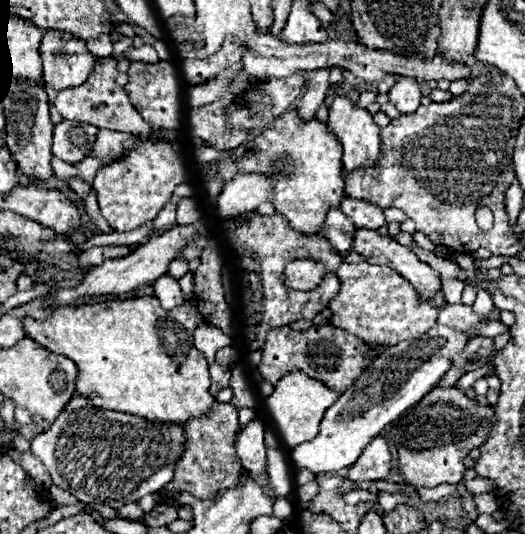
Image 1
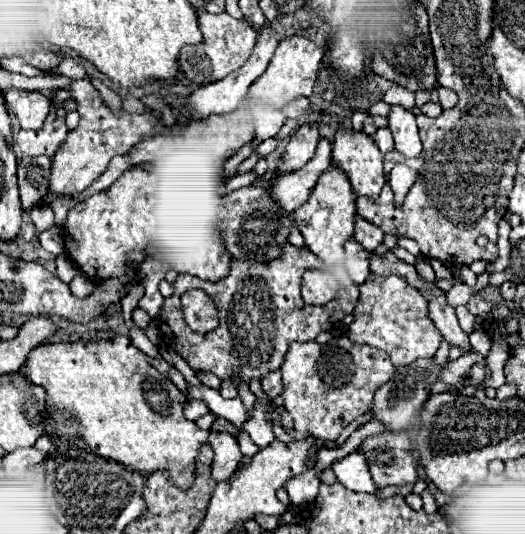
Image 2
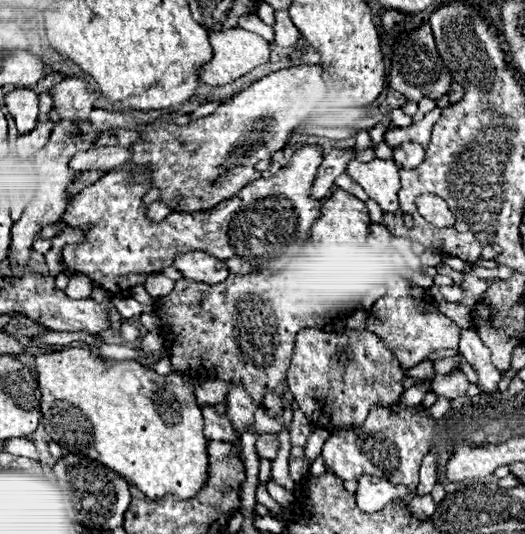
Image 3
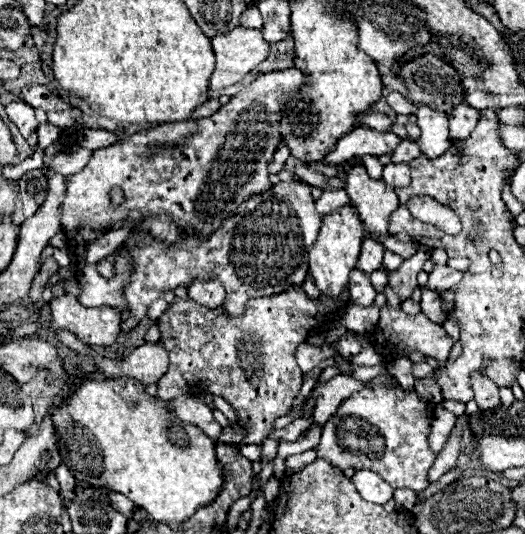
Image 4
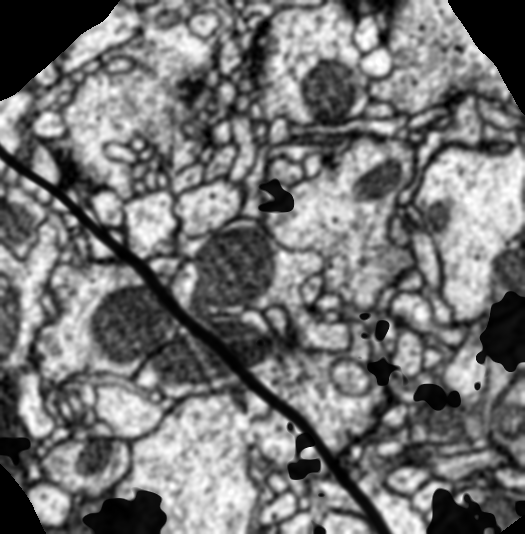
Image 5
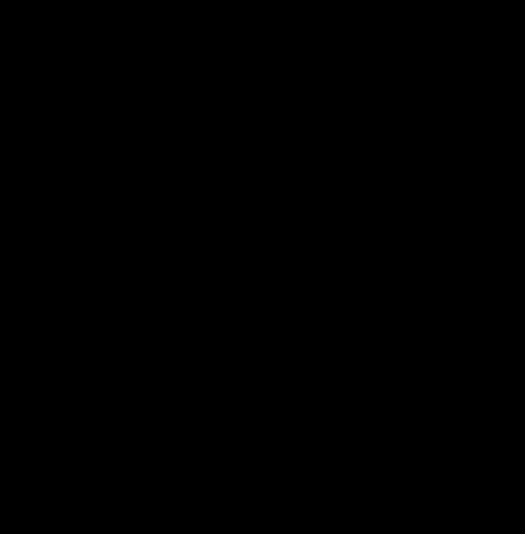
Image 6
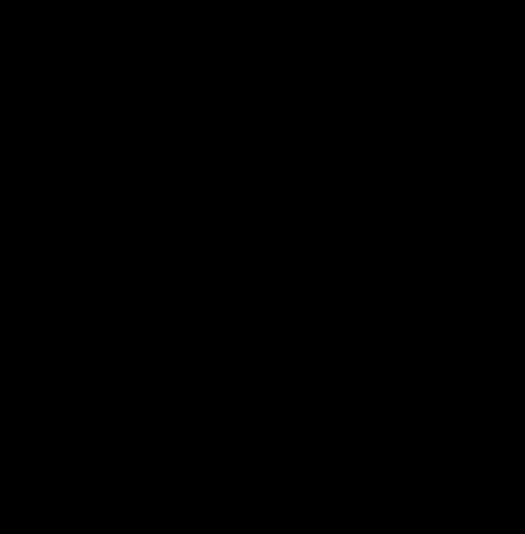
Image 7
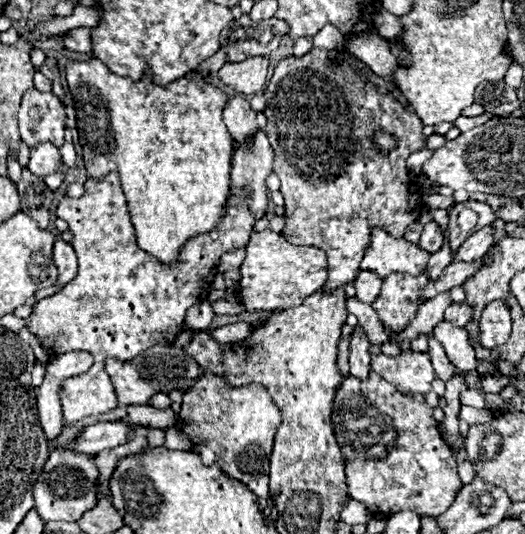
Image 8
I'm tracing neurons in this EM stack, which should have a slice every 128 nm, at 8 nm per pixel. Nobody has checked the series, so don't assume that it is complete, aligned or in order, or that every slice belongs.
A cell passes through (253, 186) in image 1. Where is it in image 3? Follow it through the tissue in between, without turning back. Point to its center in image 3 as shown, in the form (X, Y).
(334, 165)

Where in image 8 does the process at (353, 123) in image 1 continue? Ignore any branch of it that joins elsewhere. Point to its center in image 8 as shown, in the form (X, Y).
(387, 257)

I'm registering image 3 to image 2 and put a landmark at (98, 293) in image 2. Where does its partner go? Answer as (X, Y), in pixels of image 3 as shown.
(95, 293)

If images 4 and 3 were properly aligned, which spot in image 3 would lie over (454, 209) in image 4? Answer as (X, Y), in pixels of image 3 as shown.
(465, 212)

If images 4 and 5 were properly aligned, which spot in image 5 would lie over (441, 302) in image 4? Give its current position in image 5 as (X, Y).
(175, 98)

